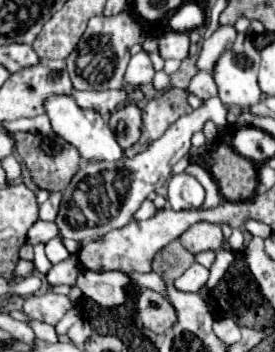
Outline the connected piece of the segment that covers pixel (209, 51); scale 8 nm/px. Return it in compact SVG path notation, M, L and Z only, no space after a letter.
M218 26L218 30L202 42L202 50L196 60L196 68L212 74L214 66L218 64L218 58L226 50L230 50L230 46L234 46L234 38L236 38L234 26Z

